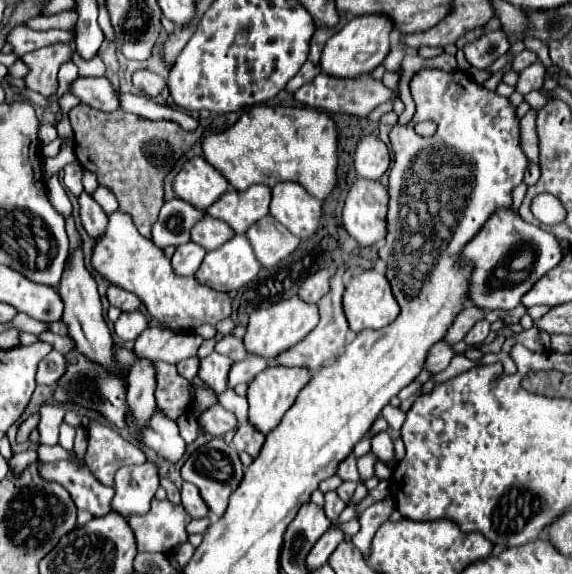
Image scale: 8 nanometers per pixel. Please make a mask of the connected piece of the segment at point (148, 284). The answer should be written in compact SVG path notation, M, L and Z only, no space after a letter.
M125 213L109 215L109 227L93 251L93 267L113 285L135 293L147 307L149 315L173 331L195 331L203 323L217 325L231 317L231 297L197 283L195 277L177 277L169 259L151 241L137 233L131 217Z

